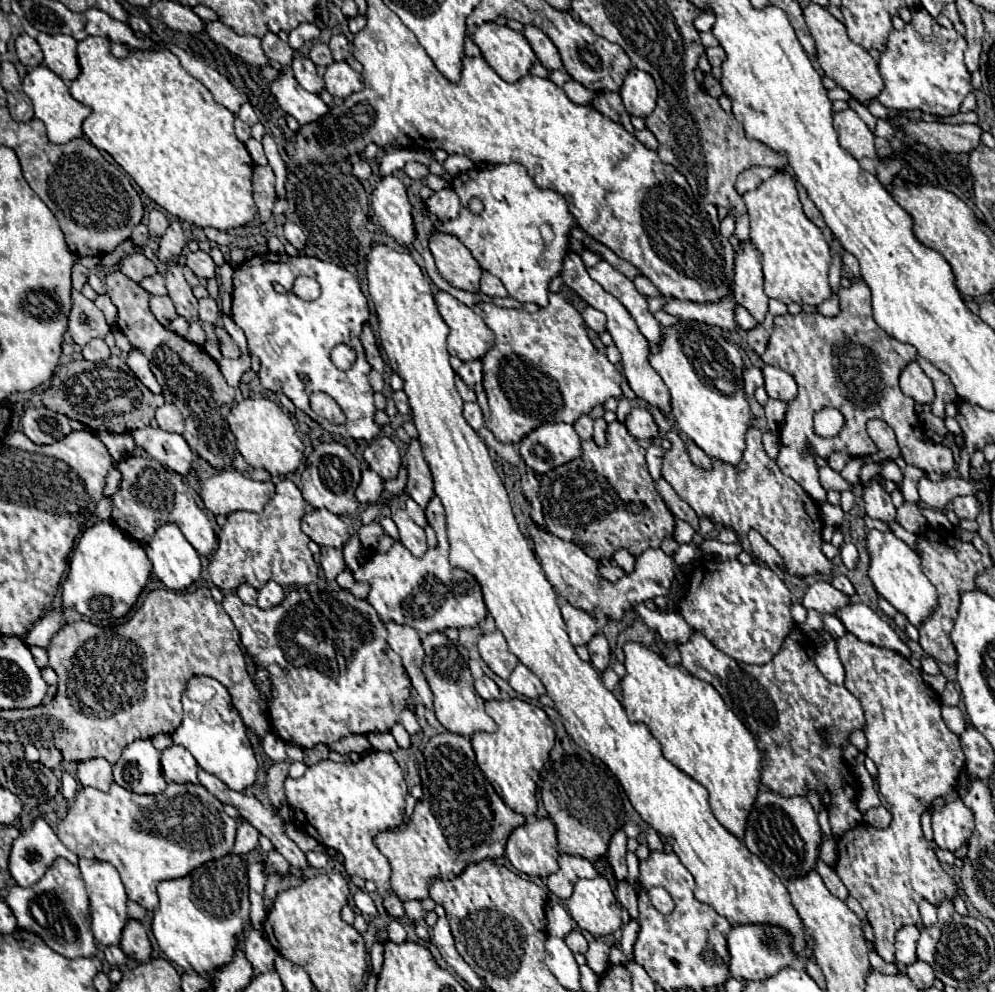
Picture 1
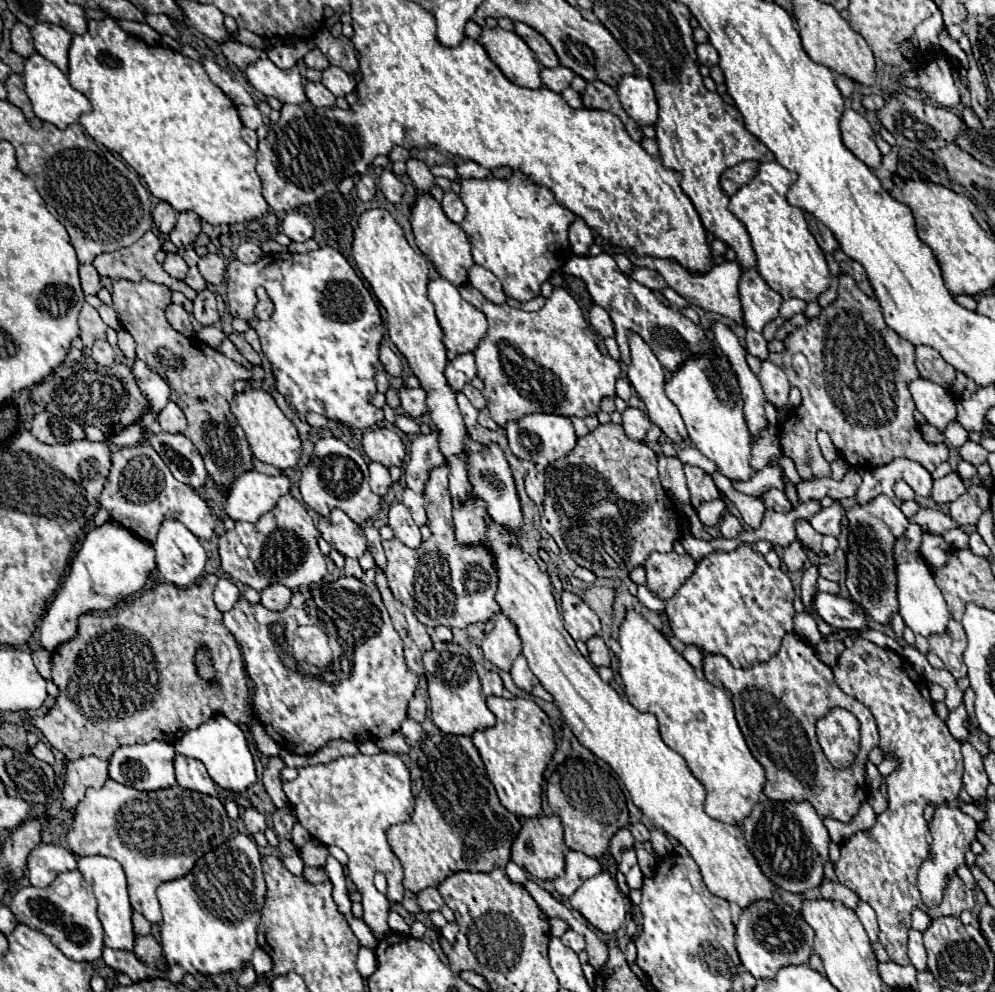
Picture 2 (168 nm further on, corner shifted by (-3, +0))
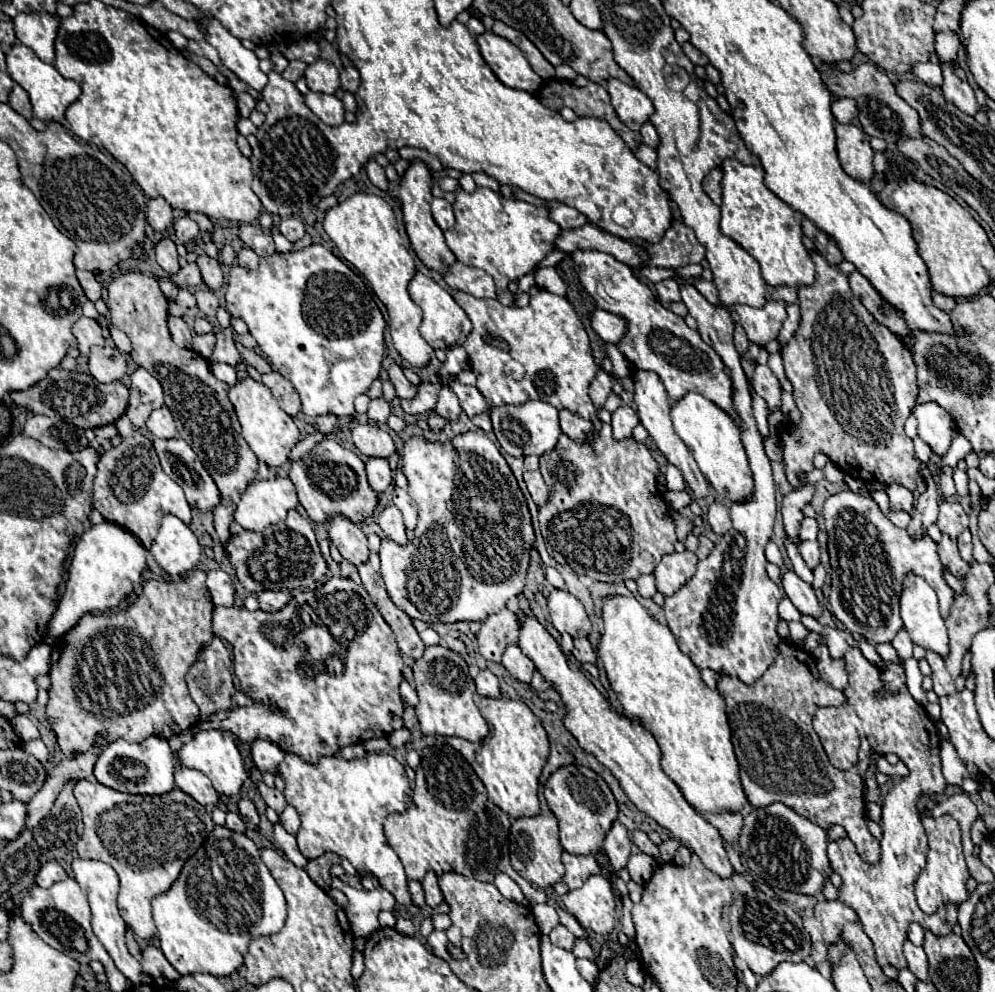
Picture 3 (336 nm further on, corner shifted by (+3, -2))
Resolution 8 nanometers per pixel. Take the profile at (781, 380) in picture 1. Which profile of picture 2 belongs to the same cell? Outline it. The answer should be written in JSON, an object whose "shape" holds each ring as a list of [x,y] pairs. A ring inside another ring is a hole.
{"shape":[[[765,360],[757,378],[763,384],[763,390],[767,394],[767,402],[773,404],[775,408],[787,408],[791,384],[789,384],[785,372],[779,366],[775,366],[773,362]]]}

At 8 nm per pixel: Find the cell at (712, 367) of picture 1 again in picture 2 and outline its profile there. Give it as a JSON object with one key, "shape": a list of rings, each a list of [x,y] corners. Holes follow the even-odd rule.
{"shape":[[[721,352],[703,354],[699,358],[687,360],[677,372],[667,376],[665,382],[667,398],[677,406],[691,442],[717,464],[717,470],[733,480],[749,480],[751,470],[751,436],[743,418],[743,400],[737,378]]]}

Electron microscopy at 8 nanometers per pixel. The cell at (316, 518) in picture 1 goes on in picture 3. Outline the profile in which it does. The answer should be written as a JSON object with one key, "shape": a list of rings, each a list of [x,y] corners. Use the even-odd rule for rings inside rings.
{"shape":[[[343,516],[329,518],[327,534],[329,534],[331,544],[341,552],[341,556],[347,562],[359,566],[359,564],[363,564],[369,558],[367,536],[351,520],[347,520]]]}

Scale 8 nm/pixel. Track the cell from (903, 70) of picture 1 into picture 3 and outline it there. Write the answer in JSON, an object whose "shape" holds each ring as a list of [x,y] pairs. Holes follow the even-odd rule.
{"shape":[[[839,98],[831,104],[831,112],[837,122],[853,122],[853,118],[859,114],[859,108],[853,98]]]}

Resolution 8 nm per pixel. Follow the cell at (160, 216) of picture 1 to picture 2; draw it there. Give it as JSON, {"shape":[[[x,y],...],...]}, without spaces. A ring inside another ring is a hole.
{"shape":[[[159,202],[155,208],[153,208],[153,222],[155,226],[159,228],[159,232],[163,234],[169,234],[177,222],[177,212],[171,208],[171,204],[167,202]]]}

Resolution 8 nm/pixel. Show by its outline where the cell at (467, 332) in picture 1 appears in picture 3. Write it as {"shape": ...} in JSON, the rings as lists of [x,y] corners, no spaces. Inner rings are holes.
{"shape":[[[417,272],[413,276],[413,280],[409,282],[409,294],[411,298],[423,308],[423,322],[421,322],[421,334],[423,338],[429,342],[429,346],[433,348],[441,348],[447,350],[455,344],[463,346],[465,338],[469,336],[469,332],[473,330],[473,324],[469,320],[469,316],[465,314],[465,310],[451,298],[451,294],[439,286],[433,278],[423,276],[421,272]]]}

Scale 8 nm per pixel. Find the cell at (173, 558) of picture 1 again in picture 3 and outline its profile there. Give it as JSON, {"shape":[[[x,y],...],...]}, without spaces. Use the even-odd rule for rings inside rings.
{"shape":[[[163,516],[159,532],[153,540],[151,554],[155,562],[173,578],[183,576],[189,570],[195,570],[201,558],[201,546],[191,532],[175,516]]]}

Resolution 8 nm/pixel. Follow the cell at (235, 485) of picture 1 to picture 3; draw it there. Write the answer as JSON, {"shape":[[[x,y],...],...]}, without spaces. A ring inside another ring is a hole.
{"shape":[[[289,478],[253,480],[241,494],[233,518],[245,530],[261,532],[265,526],[281,522],[297,504],[297,492]]]}

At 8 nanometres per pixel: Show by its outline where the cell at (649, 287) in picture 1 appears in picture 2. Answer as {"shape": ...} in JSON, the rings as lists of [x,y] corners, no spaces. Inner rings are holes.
{"shape":[[[665,288],[665,290],[661,290],[663,292],[663,296],[665,296],[665,300],[673,306],[673,308],[685,308],[685,306],[689,306],[689,302],[685,300],[685,298],[681,298],[675,290],[671,290],[671,288]]]}

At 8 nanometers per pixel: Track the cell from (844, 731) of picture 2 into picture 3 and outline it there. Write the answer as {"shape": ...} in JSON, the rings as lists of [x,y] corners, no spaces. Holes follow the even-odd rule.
{"shape":[[[855,646],[849,648],[843,660],[849,676],[849,684],[843,690],[843,694],[847,698],[847,706],[855,706],[855,710],[847,706],[819,708],[813,718],[813,728],[823,748],[827,750],[831,764],[837,770],[851,770],[857,762],[859,742],[862,737],[867,737],[877,754],[887,754],[887,752],[897,754],[899,760],[909,768],[909,774],[903,776],[897,784],[893,784],[893,788],[883,800],[883,812],[879,822],[883,830],[883,838],[879,840],[881,856],[875,864],[865,862],[849,838],[829,842],[827,854],[831,868],[843,880],[839,888],[839,900],[847,902],[847,906],[851,906],[857,912],[863,930],[867,932],[867,936],[875,946],[877,962],[881,966],[891,964],[897,970],[903,970],[907,968],[903,956],[907,926],[911,922],[919,922],[925,930],[931,930],[933,934],[949,934],[951,928],[957,924],[957,914],[959,914],[957,904],[943,904],[935,914],[923,914],[921,910],[917,910],[913,894],[915,878],[923,868],[927,854],[927,834],[921,824],[917,800],[921,794],[937,796],[943,794],[947,788],[947,782],[941,774],[939,734],[933,720],[929,720],[923,706],[909,694],[907,688],[879,696],[883,688],[881,672],[861,654],[859,648]]]}

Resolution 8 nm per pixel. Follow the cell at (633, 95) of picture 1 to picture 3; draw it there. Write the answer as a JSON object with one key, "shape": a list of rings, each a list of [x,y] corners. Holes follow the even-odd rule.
{"shape":[[[609,78],[607,92],[617,116],[631,130],[639,130],[655,114],[651,100],[635,86],[627,86],[617,78]]]}

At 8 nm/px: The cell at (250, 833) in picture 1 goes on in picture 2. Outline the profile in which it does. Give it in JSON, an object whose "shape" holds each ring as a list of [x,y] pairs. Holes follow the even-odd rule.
{"shape":[[[251,806],[245,816],[243,816],[243,822],[245,822],[245,828],[255,834],[255,832],[263,832],[267,828],[267,822],[265,822],[265,814],[261,810],[257,810],[255,806]]]}

